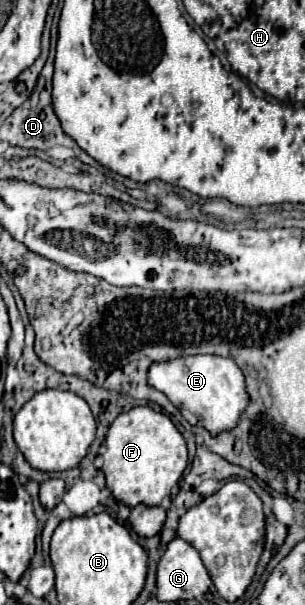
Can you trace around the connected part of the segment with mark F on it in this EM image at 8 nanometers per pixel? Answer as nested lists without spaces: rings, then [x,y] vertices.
[[[137,406],[119,414],[109,426],[105,438],[103,472],[107,478],[107,488],[125,506],[159,506],[163,498],[171,494],[185,468],[187,446],[169,416],[155,412],[149,406]]]

